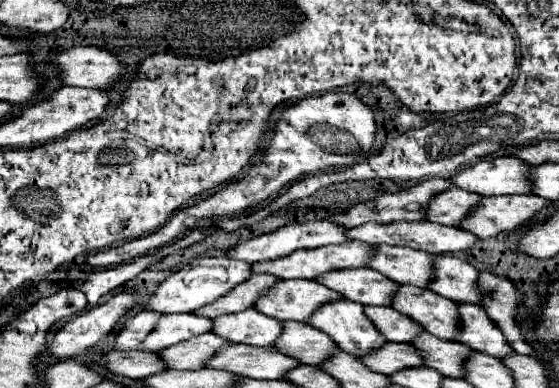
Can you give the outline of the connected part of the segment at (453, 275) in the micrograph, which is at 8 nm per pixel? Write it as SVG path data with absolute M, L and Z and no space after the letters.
M437 255L433 265L433 277L427 289L457 303L479 303L479 295L475 289L477 275L479 271L467 261L455 255Z

